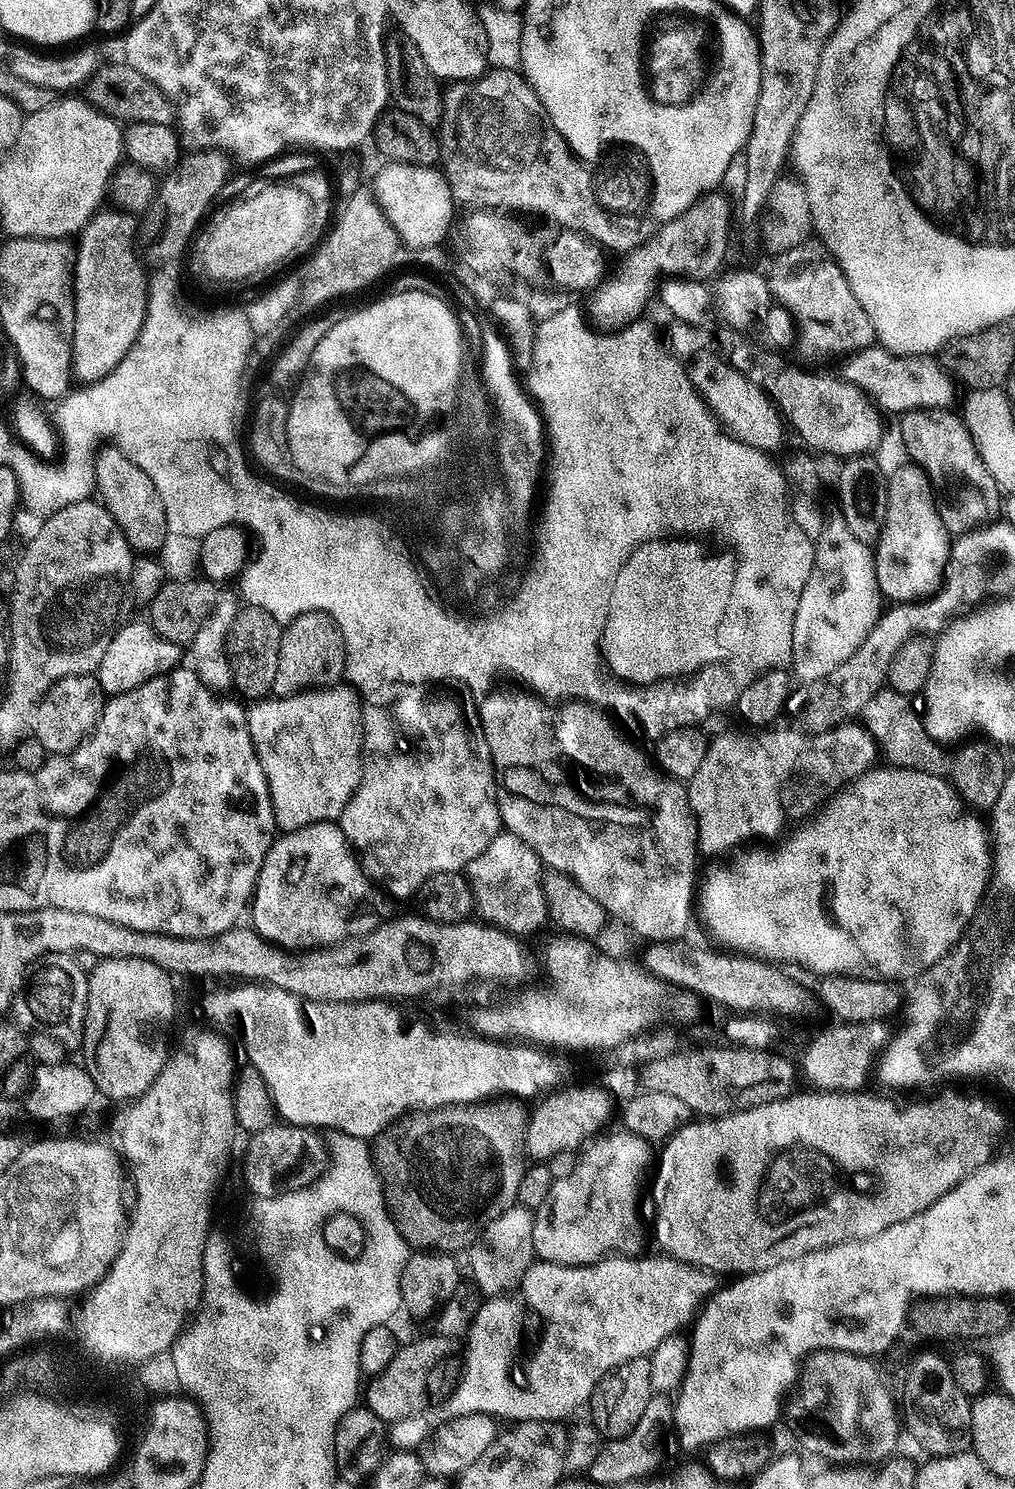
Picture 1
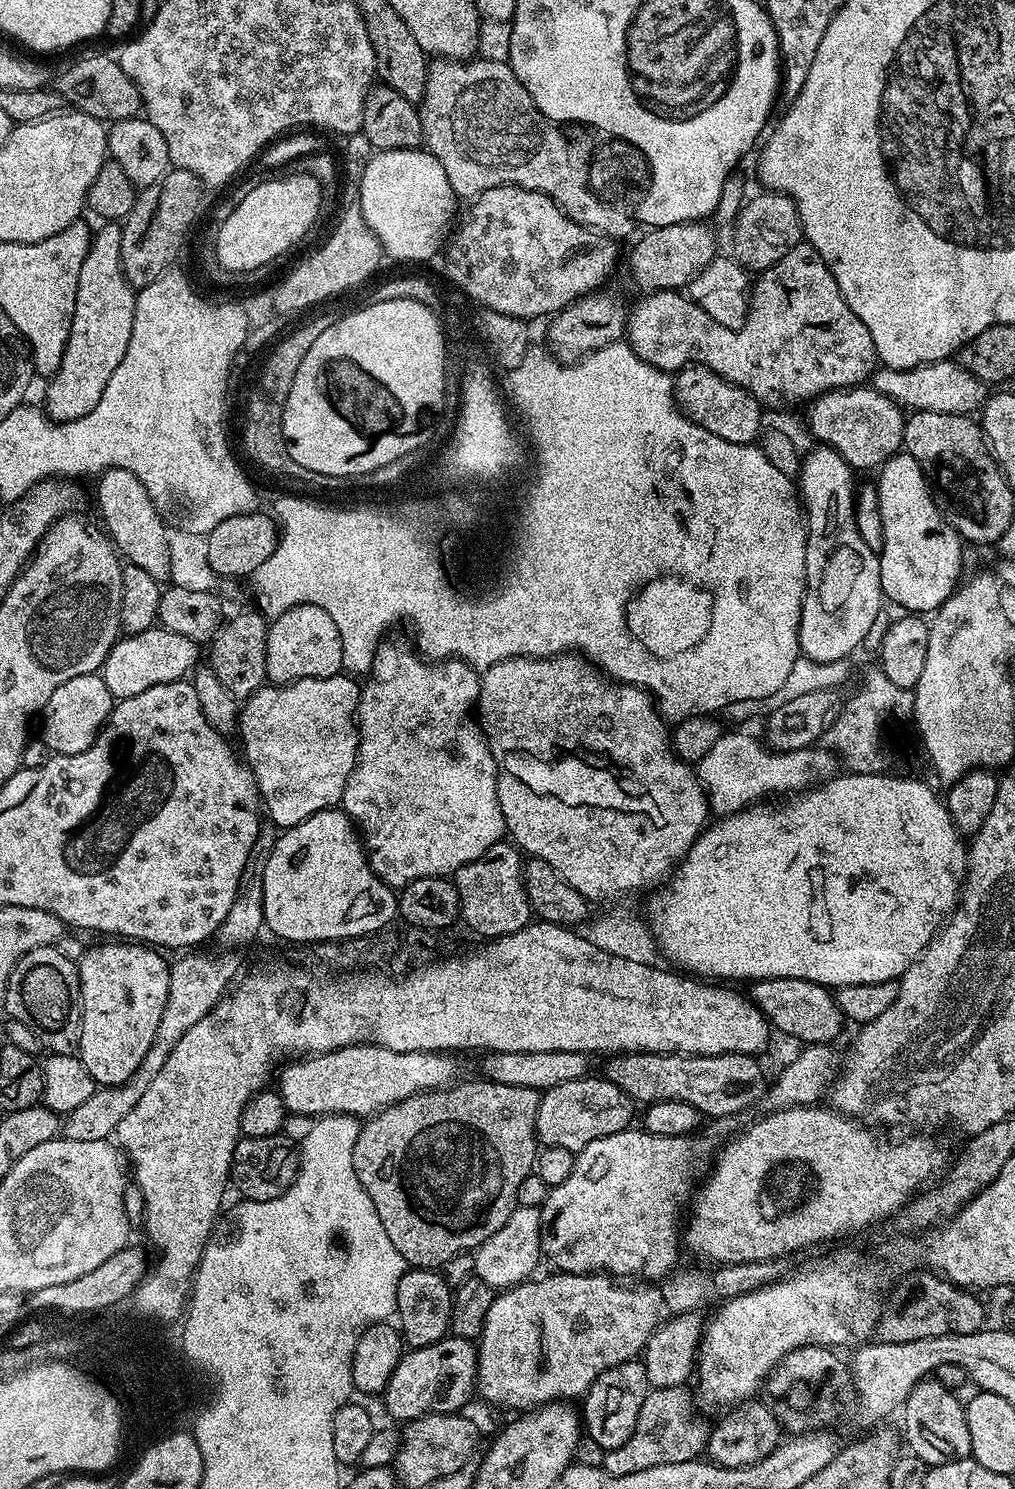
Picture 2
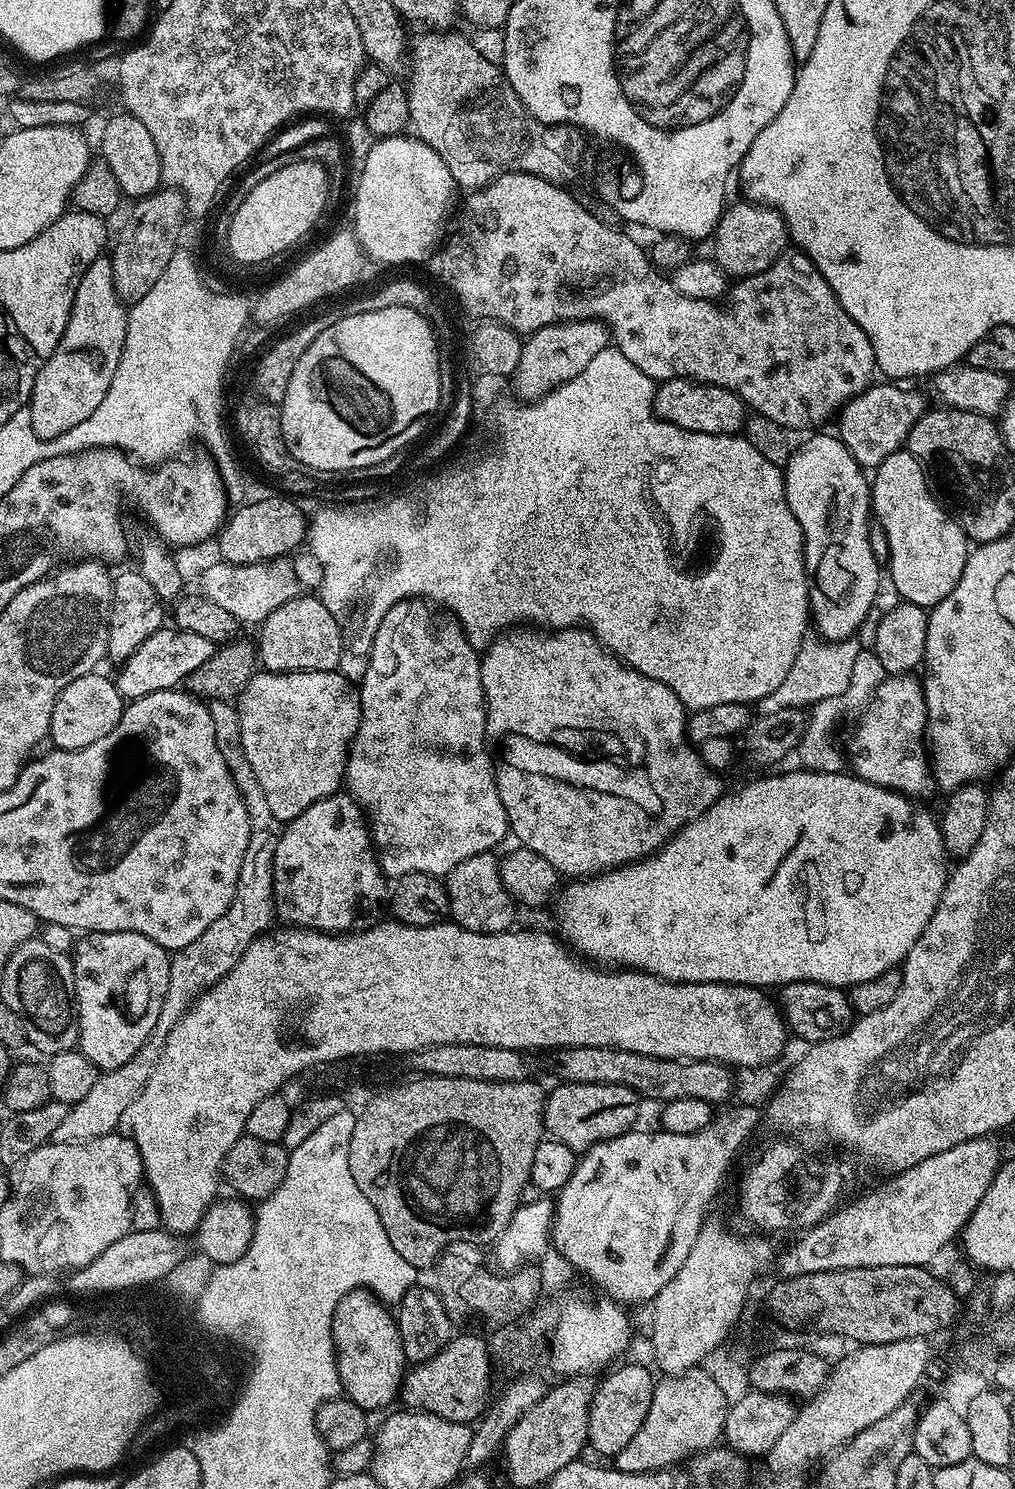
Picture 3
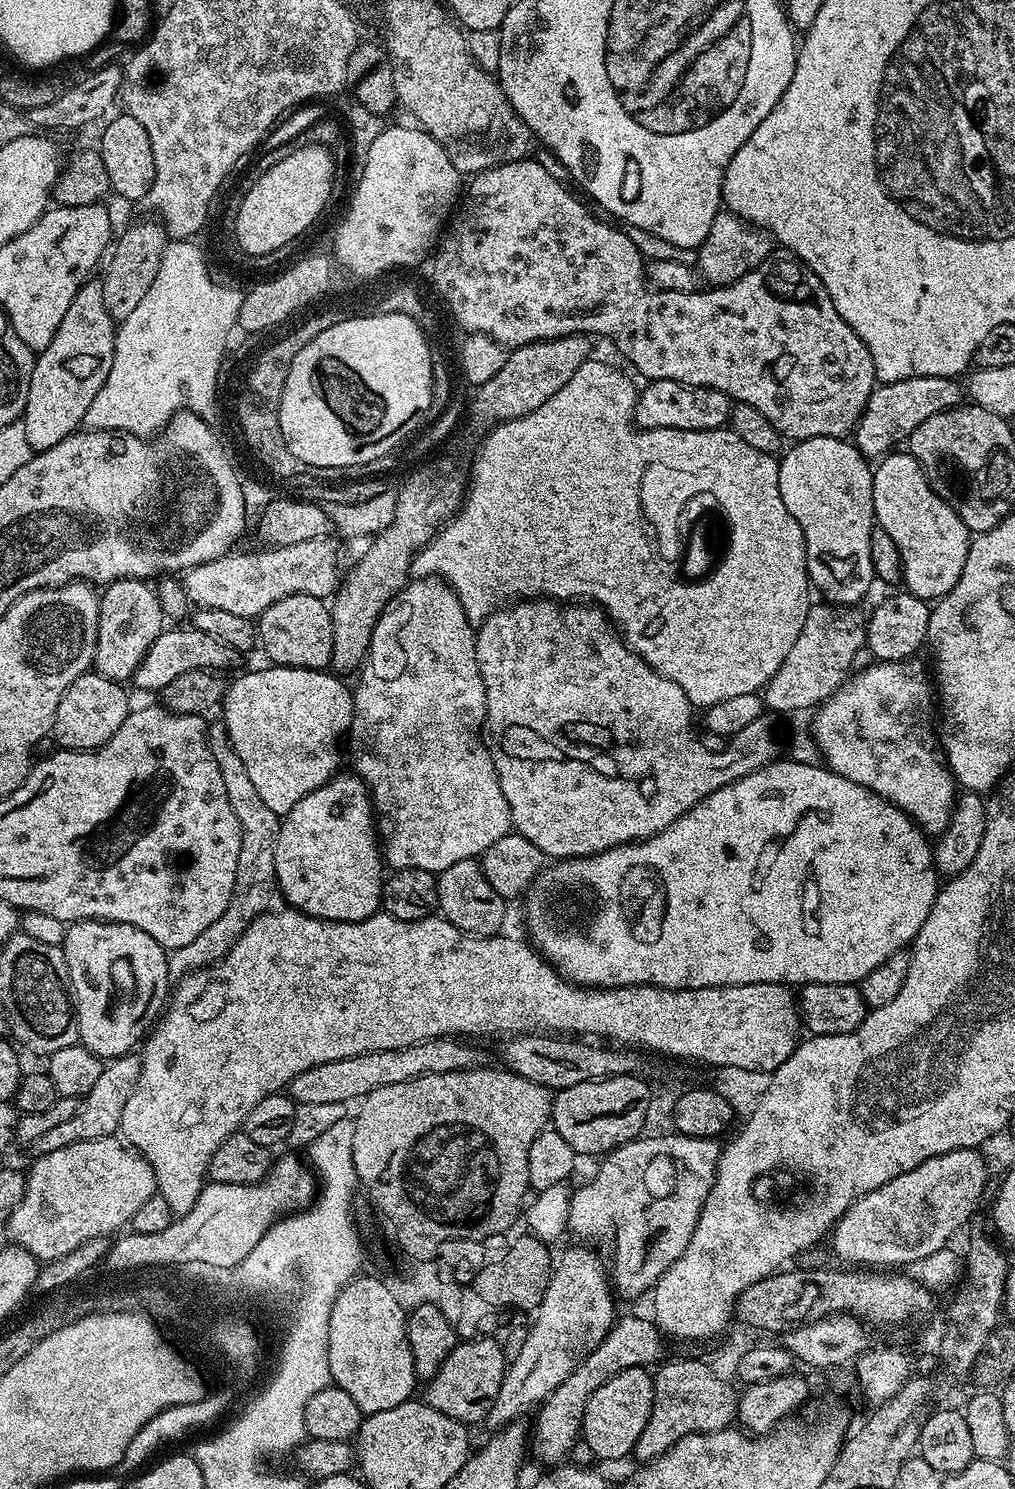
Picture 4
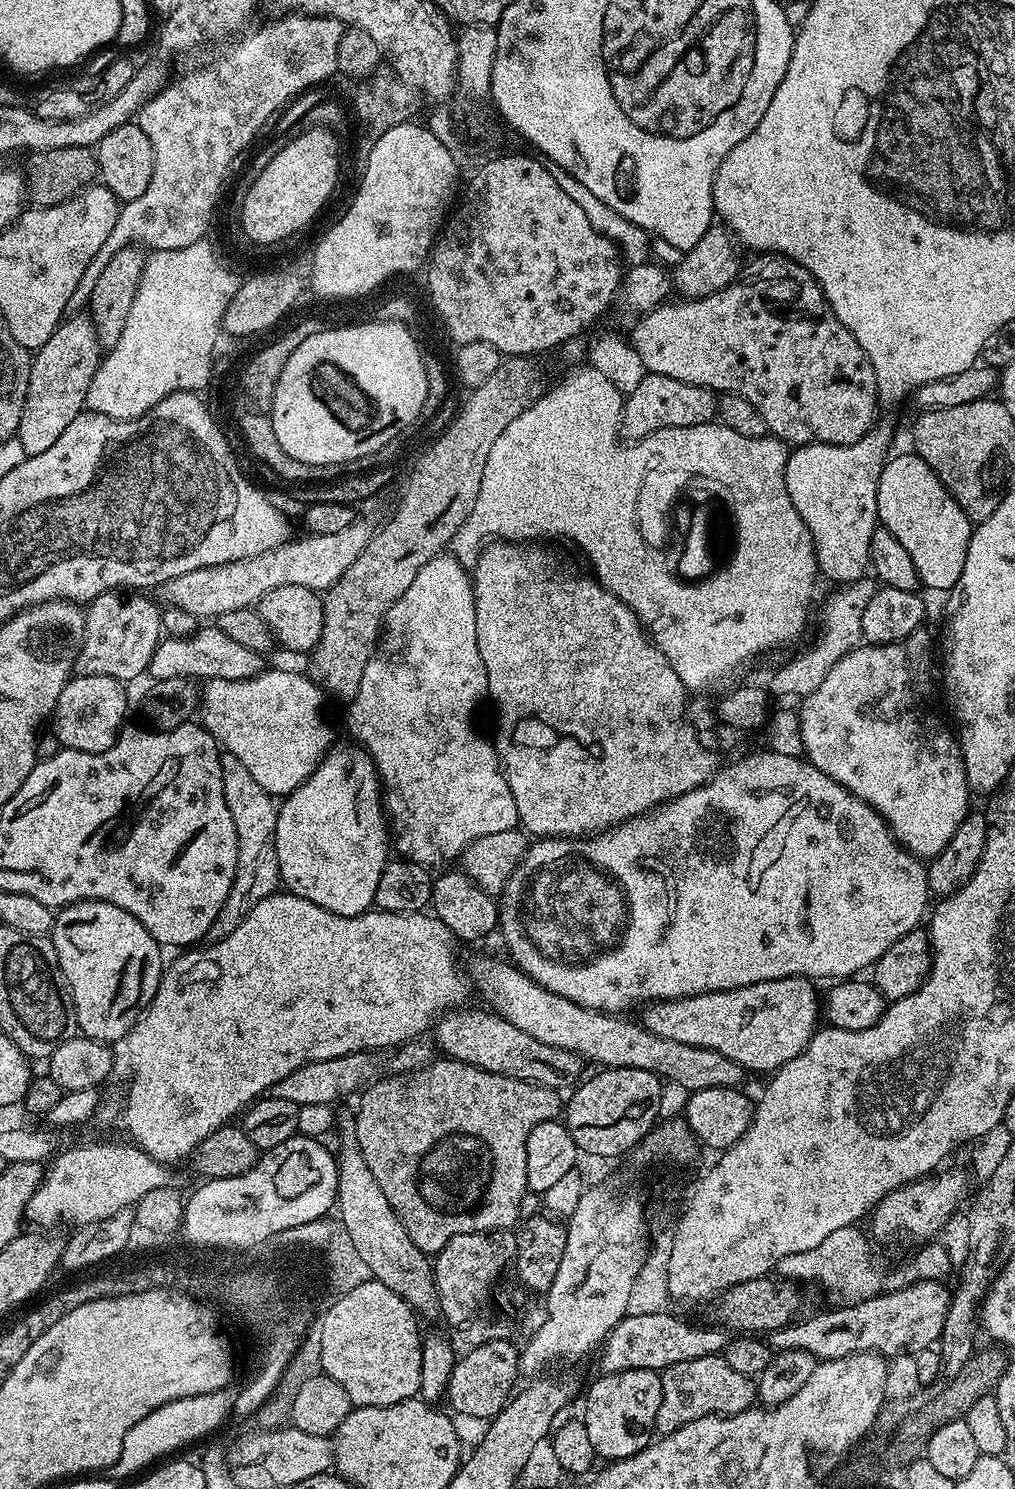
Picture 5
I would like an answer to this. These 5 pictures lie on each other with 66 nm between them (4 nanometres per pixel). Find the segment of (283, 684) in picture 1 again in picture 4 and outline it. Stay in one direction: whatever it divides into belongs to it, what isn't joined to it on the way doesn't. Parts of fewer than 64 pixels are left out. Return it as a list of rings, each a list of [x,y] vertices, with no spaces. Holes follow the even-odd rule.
[[[290,594],[286,598],[278,598],[258,618],[258,644],[269,656],[271,663],[285,668],[318,668],[327,669],[332,660],[334,648],[334,626],[329,605],[321,597],[310,594]]]

